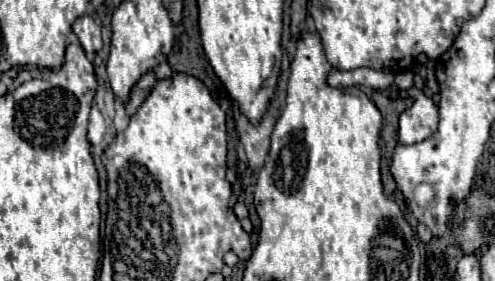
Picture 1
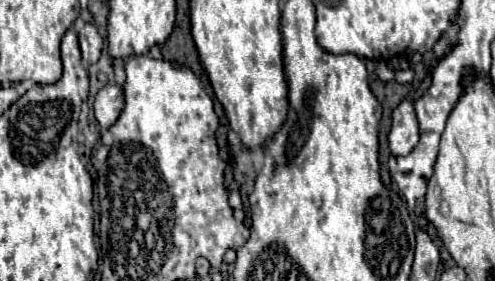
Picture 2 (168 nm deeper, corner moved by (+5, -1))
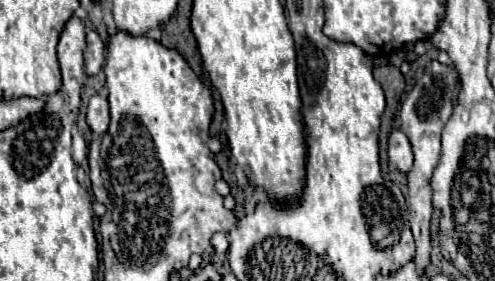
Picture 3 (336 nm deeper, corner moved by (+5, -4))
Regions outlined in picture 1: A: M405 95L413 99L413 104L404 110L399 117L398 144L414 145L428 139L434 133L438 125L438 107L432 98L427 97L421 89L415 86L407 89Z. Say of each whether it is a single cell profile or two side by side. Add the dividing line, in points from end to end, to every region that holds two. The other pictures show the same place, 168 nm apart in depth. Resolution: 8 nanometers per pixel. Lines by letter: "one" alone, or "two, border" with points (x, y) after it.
A: one

